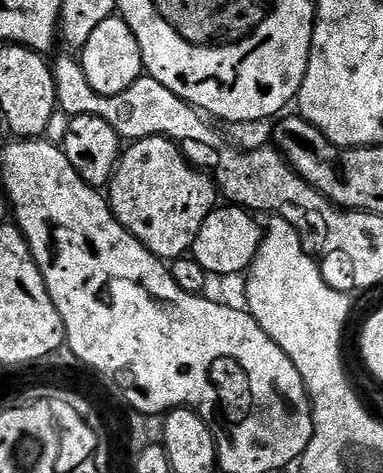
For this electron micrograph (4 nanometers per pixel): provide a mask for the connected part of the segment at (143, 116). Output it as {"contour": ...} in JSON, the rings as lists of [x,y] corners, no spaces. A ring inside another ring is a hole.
{"contour":[[[75,54],[67,55],[71,56],[59,56],[53,60],[58,111],[70,116],[101,118],[101,122],[109,122],[115,133],[127,142],[144,140],[150,136],[164,136],[167,140],[174,140],[183,146],[188,146],[187,144],[204,144],[207,148],[222,146],[223,136],[214,128],[216,125],[206,115],[201,114],[199,109],[177,98],[177,94],[173,94],[169,86],[161,86],[161,82],[157,82],[152,76],[146,74],[139,76],[137,82],[129,86],[129,90],[116,96],[97,94],[97,90],[89,86],[89,78],[85,78],[82,59]]]}

